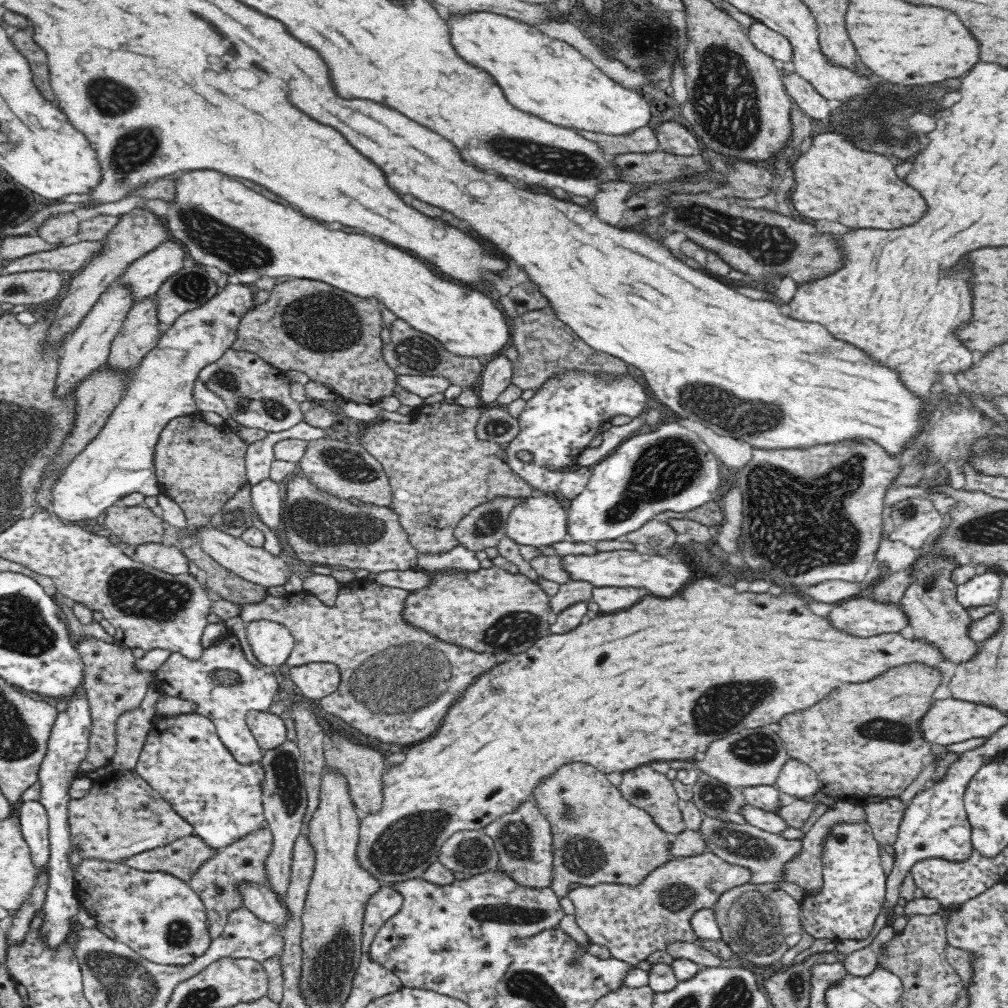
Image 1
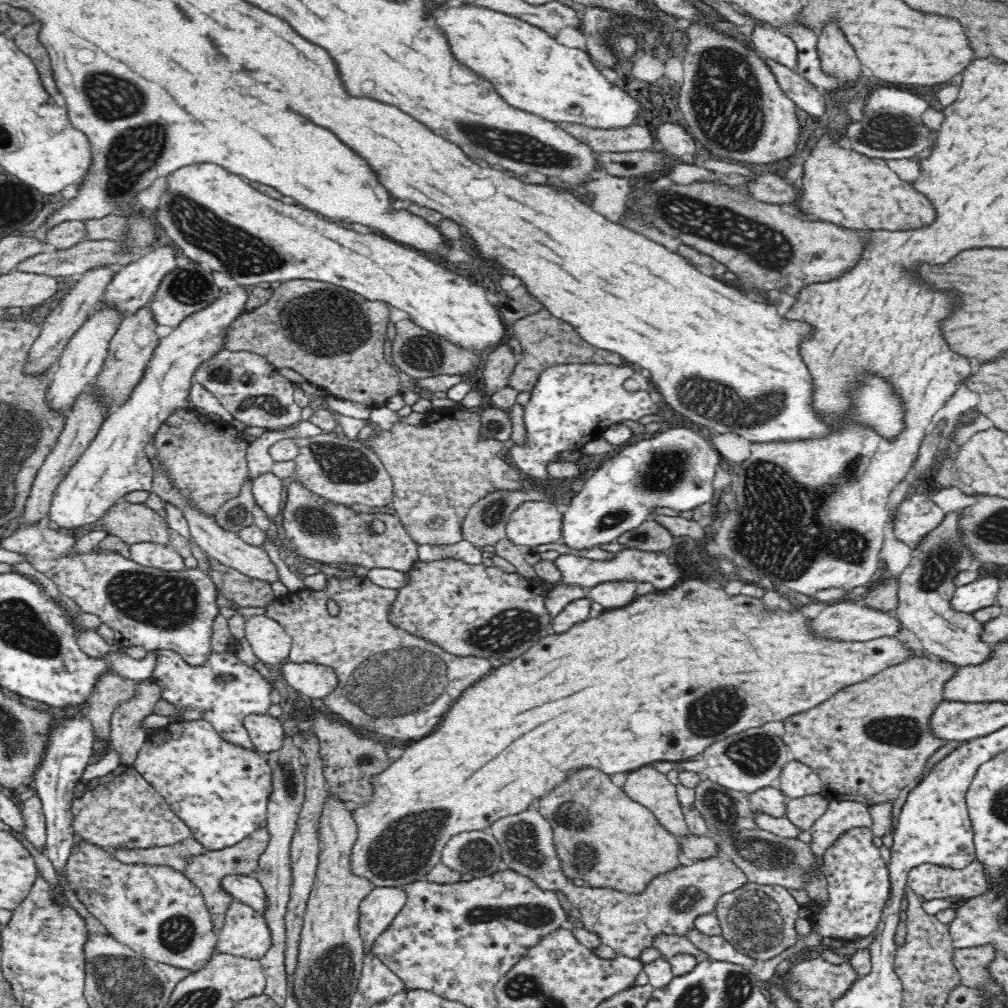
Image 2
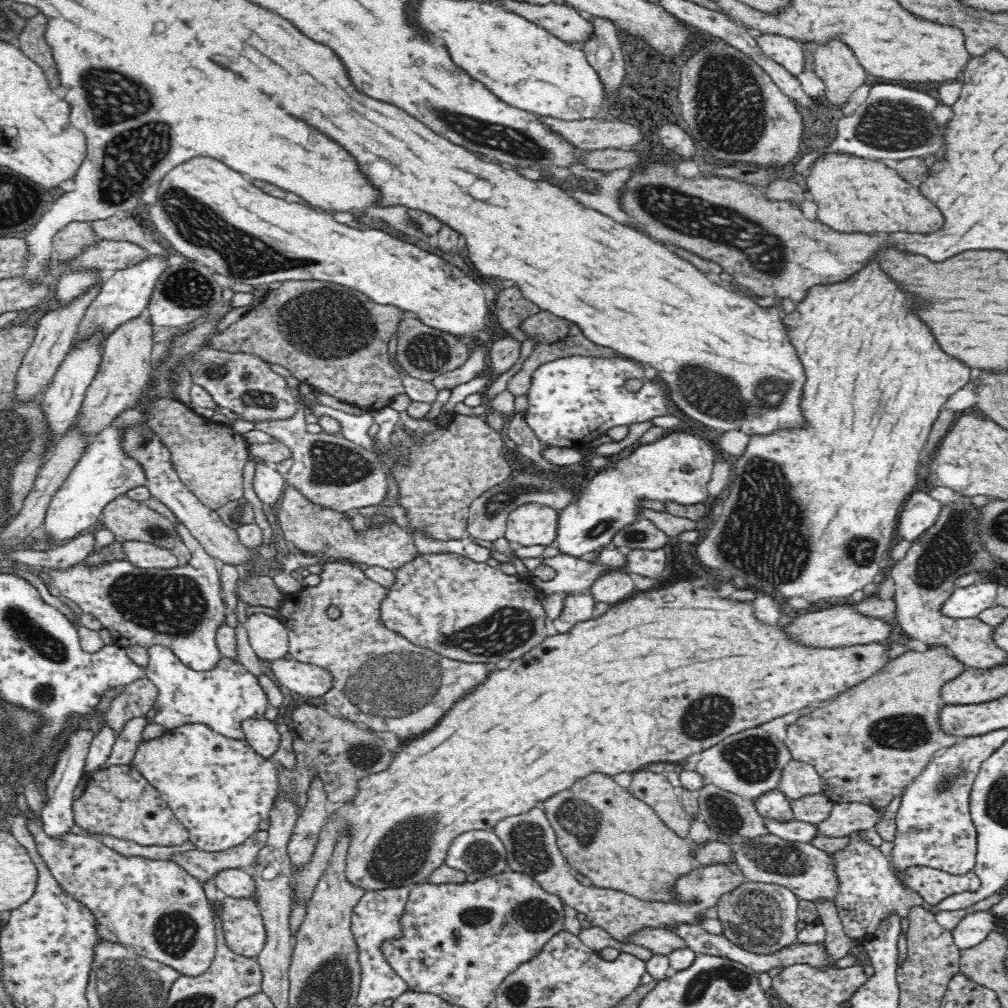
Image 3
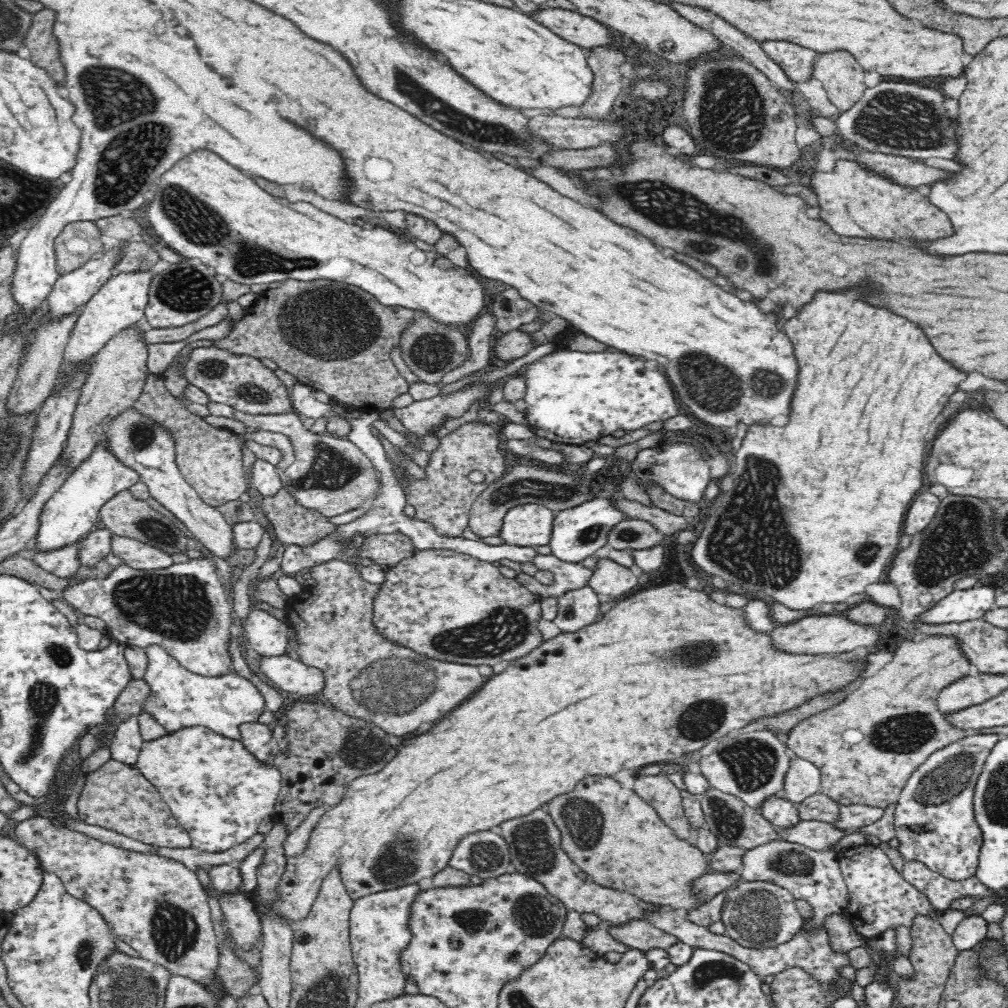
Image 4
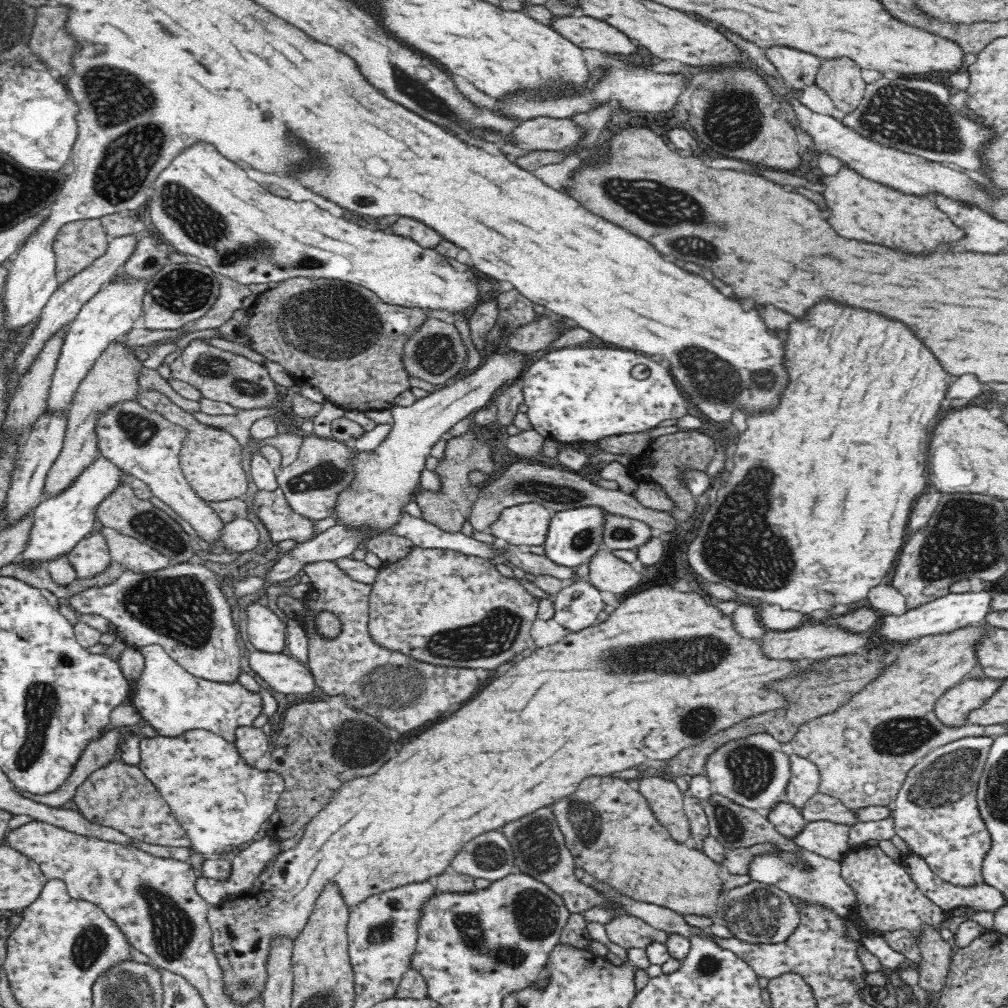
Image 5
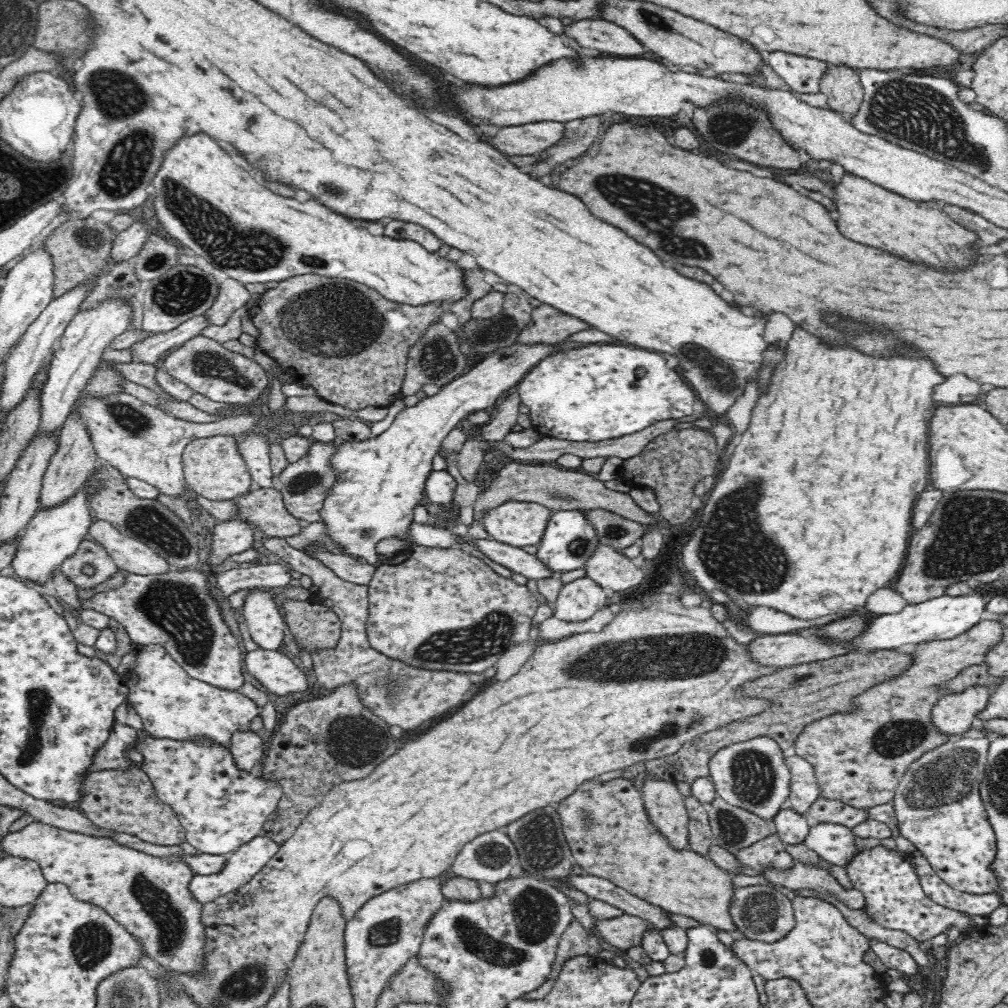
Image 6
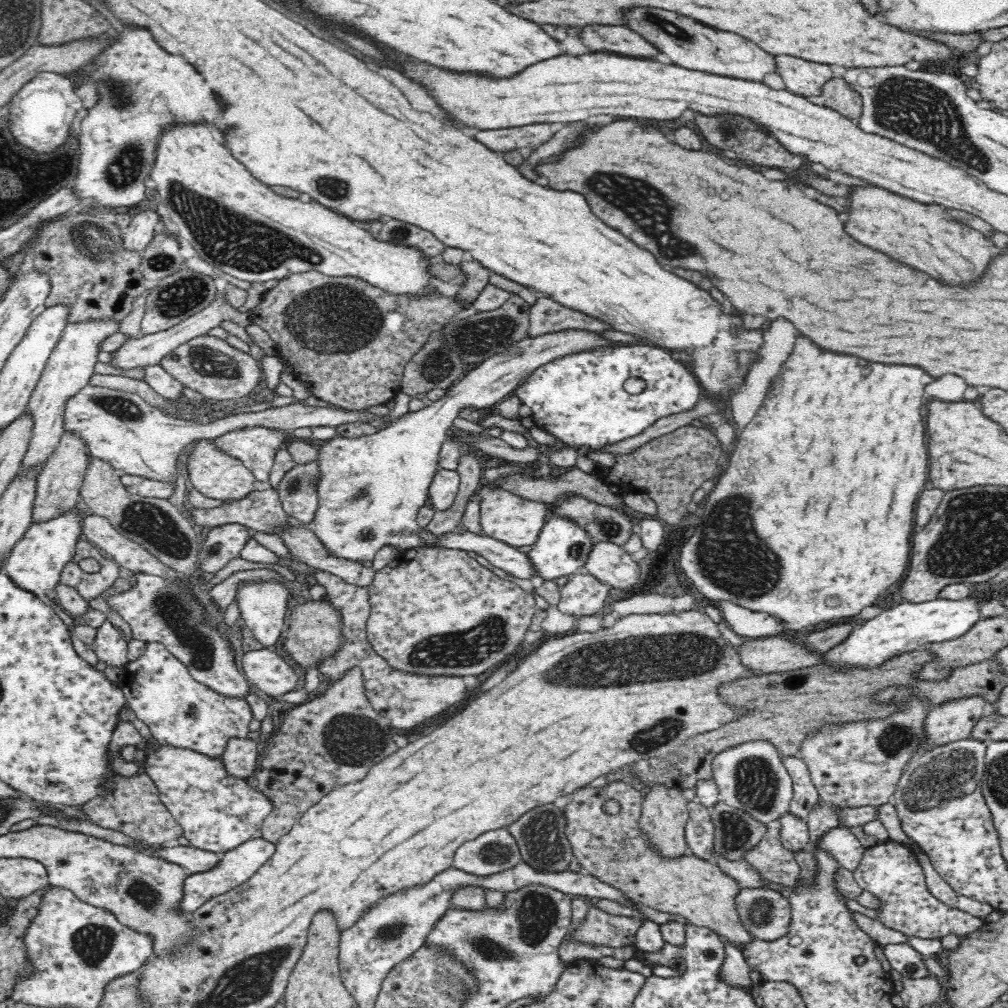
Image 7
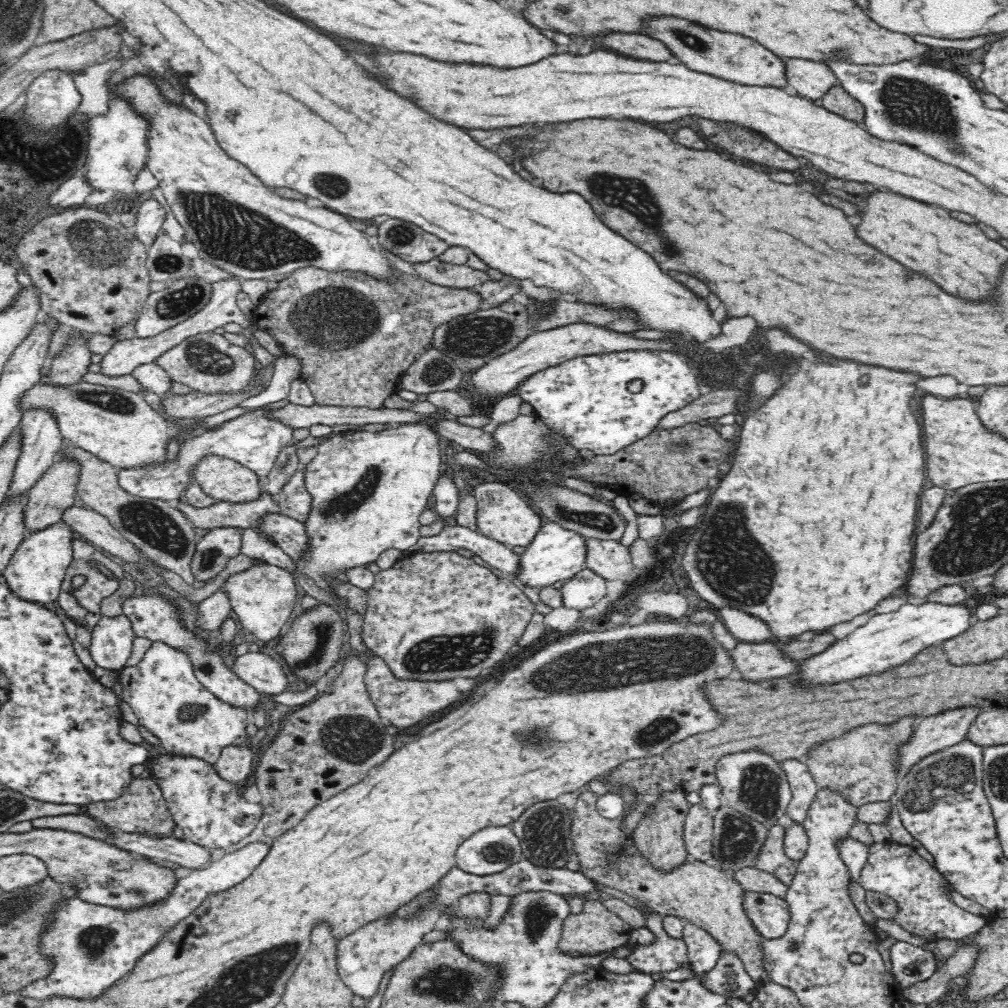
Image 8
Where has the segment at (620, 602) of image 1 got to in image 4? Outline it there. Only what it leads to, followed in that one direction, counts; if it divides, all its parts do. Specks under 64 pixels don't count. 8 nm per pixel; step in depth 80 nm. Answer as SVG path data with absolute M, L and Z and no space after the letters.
M606 557L601 559L598 568L594 569L589 588L592 588L600 599L614 603L620 600L620 596L637 588L641 579L634 576L629 568L625 568Z

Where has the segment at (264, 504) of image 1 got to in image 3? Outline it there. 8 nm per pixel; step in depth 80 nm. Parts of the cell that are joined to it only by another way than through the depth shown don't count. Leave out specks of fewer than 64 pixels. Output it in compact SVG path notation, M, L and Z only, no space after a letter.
M267 462L256 464L253 489L257 497L274 509L284 492L285 477Z

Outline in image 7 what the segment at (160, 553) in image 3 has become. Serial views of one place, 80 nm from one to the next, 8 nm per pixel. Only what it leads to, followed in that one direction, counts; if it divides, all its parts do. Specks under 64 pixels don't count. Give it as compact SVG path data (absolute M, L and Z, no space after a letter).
M84 514L82 529L85 540L104 550L110 559L132 573L152 574L164 579L176 579L179 575L146 548L118 533L106 518Z

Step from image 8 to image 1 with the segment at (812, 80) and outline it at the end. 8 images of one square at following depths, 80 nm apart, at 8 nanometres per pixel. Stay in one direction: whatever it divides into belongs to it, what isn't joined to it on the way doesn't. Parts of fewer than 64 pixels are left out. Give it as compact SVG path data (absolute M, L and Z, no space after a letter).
M758 20L748 26L748 34L754 46L774 59L777 63L791 63L792 45L778 32L768 29L768 26Z

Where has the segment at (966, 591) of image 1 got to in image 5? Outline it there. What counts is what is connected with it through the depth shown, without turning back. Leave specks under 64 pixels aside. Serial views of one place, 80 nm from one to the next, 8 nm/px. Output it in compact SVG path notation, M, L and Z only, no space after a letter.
M982 590L981 592L950 593L943 597L919 606L914 610L906 611L902 616L886 615L880 626L880 636L884 640L896 640L901 645L906 645L908 640L928 636L928 634L946 634L950 631L976 626L984 622L985 616L991 611L993 595Z

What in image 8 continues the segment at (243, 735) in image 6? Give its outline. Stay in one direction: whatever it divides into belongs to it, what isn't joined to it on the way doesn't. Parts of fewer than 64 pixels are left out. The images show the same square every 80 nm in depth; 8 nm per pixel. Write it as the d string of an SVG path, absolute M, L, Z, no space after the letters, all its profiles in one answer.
M232 744L222 749L220 758L213 764L215 771L228 782L240 783L252 772L252 747L245 744Z

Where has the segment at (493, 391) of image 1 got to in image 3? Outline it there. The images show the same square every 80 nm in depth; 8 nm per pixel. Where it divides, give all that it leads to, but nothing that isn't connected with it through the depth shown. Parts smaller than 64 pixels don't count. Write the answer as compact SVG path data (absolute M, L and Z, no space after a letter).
M504 337L490 344L487 352L490 380L496 380L508 371L520 358L520 343L512 337Z

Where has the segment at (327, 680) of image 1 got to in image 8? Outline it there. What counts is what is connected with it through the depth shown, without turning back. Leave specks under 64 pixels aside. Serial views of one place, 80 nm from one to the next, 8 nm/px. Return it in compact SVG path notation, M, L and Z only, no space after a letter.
M267 650L248 652L236 658L231 668L246 684L264 695L277 695L286 691L290 682L282 664Z

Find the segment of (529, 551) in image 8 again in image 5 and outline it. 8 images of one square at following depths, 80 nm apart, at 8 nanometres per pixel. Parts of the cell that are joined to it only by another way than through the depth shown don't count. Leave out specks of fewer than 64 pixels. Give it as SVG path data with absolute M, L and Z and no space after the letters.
M580 506L571 510L553 513L548 536L544 544L546 556L557 565L576 567L597 554L604 544L606 520L610 513L599 506Z

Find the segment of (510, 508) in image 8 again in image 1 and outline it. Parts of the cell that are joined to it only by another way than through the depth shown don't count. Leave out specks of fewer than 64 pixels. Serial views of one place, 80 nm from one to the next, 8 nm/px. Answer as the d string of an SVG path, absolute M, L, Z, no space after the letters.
M535 494L532 497L522 499L510 512L506 537L516 541L518 545L544 547L562 542L568 538L568 510L565 510L562 502L553 499L546 494Z

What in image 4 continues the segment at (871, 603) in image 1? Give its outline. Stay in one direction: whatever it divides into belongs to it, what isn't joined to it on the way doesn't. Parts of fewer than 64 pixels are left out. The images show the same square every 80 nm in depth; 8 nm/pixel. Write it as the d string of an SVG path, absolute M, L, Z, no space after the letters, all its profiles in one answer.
M840 611L836 614L806 615L798 618L798 622L790 622L786 626L778 626L772 630L772 642L776 648L794 652L794 654L830 654L848 653L856 648L869 648L880 640L880 631L876 624L858 624Z

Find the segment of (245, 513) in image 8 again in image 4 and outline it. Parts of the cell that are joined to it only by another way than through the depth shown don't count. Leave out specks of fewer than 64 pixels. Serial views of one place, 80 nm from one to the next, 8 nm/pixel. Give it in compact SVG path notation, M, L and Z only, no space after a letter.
M284 487L273 497L263 498L262 510L274 526L279 543L283 542L285 546L296 545L308 548L308 546L314 546L322 540L328 540L328 538L340 538L340 534L338 534L340 526L329 522L330 516L324 516L318 511L312 511L312 509L302 506Z

